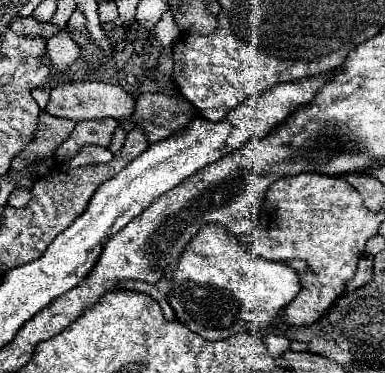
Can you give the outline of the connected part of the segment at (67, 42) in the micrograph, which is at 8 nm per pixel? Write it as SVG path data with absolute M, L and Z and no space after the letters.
M66 30L58 32L56 36L48 38L48 50L52 50L52 64L56 66L58 72L64 72L80 54L80 48L76 46L76 42L68 36L68 38L60 38L60 36L68 36Z

